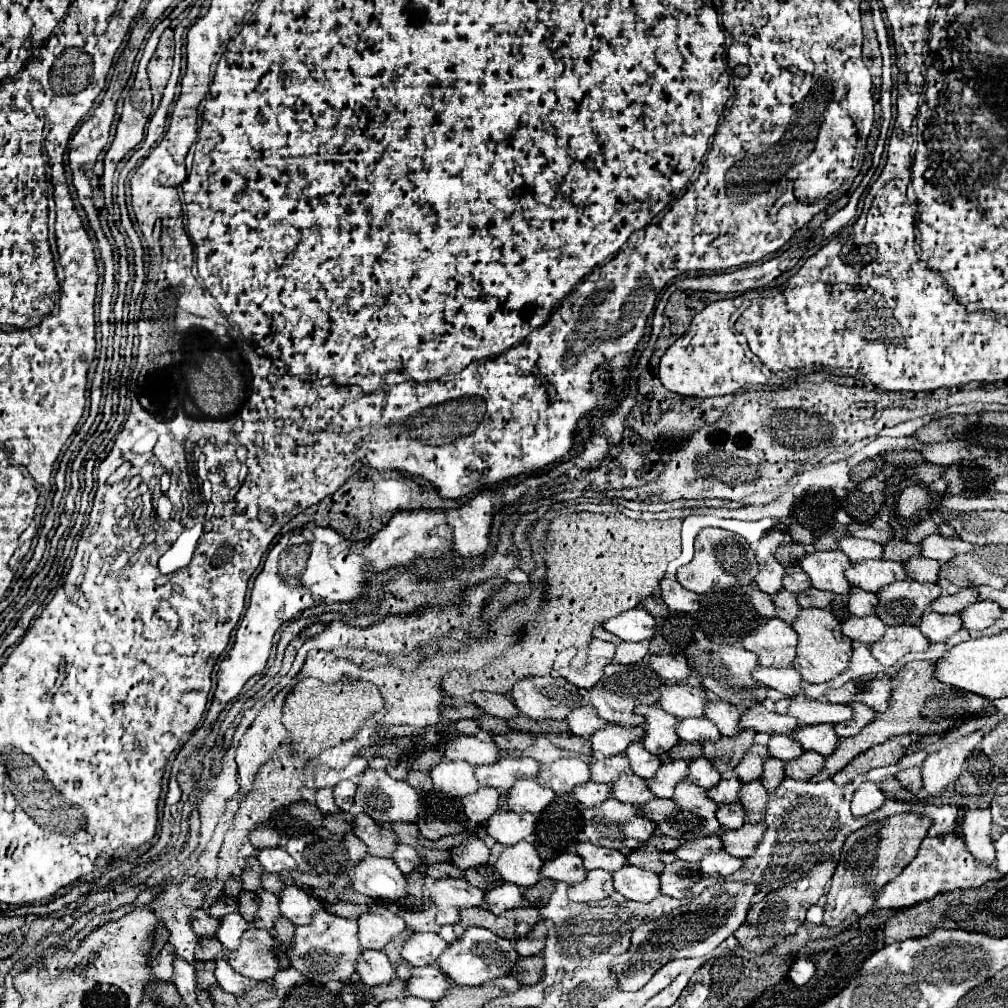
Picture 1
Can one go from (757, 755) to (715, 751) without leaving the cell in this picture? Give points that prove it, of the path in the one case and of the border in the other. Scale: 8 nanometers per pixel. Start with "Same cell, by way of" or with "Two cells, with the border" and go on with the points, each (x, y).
Two cells, with the border (733, 773), (733, 771), (736, 769), (736, 766), (740, 764), (740, 762), (744, 759), (745, 753), (755, 744)

